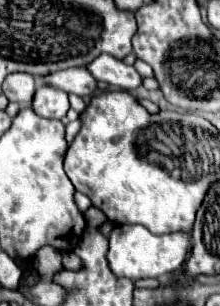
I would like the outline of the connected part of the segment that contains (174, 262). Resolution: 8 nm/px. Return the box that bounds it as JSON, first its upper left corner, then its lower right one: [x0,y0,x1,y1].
[107,225,191,281]

